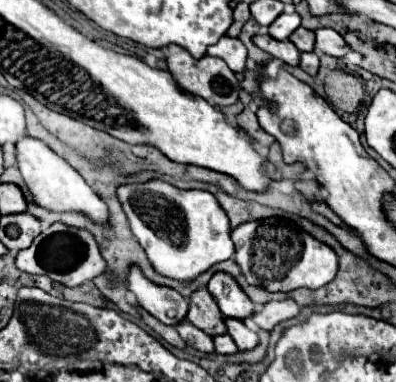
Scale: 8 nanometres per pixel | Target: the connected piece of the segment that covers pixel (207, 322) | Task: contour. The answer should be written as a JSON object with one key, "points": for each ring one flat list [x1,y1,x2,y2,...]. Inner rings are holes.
{"points":[[199,287,197,291,191,293,191,299,189,299,189,311,187,311,187,319,203,329,205,333,209,333,211,337,213,335,219,335,219,333,225,333,225,323,223,323,223,315,215,303,215,299,209,295,207,287]]}

